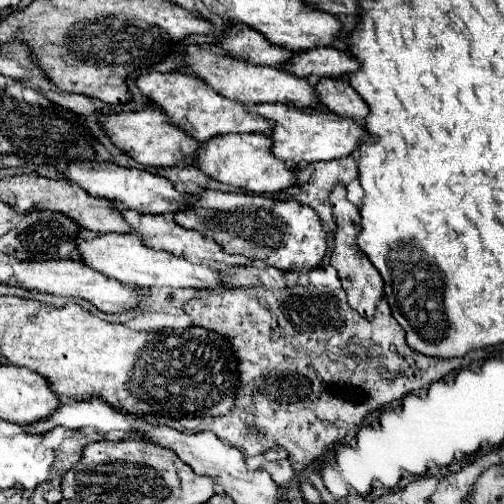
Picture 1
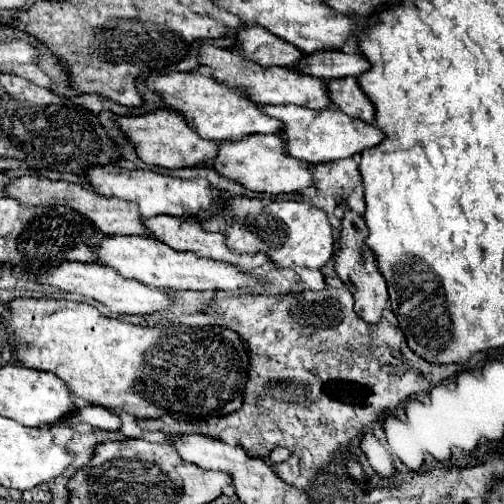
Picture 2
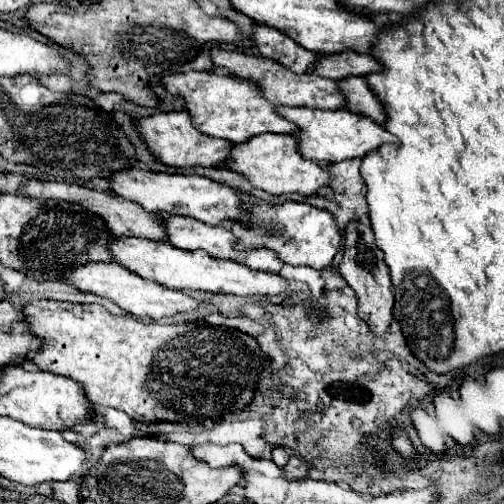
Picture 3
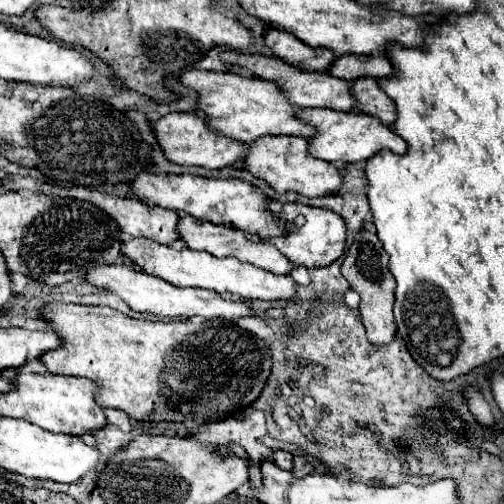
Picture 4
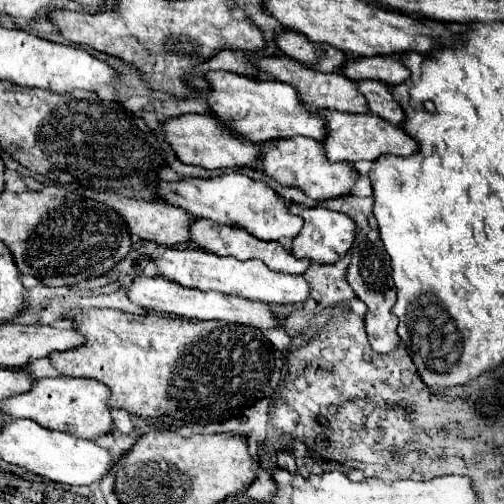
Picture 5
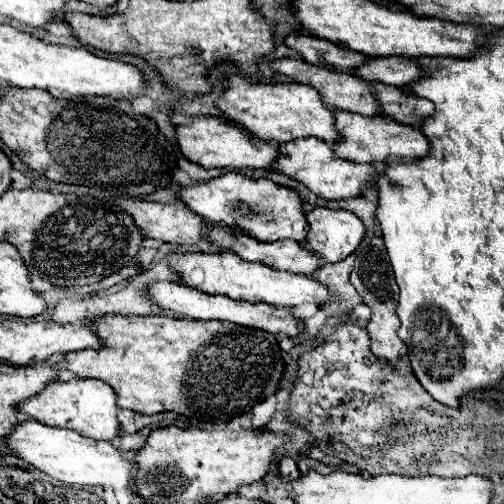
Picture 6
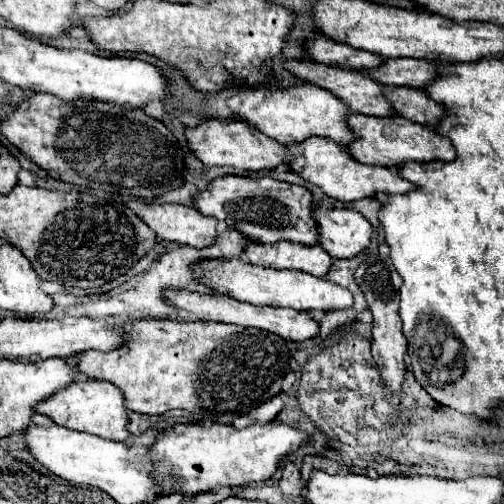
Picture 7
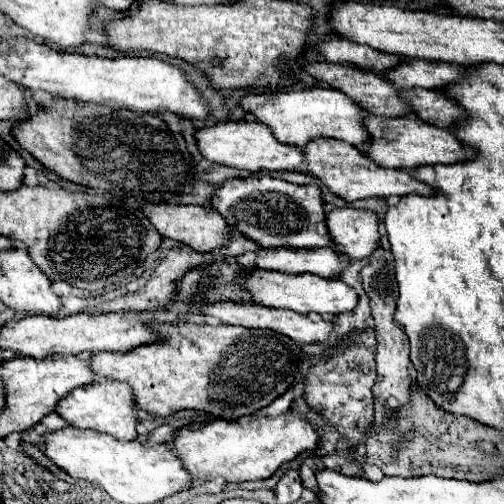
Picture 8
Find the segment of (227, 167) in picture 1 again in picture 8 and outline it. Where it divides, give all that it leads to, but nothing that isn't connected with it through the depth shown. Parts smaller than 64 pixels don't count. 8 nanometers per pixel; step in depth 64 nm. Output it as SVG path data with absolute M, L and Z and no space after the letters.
M330 138L312 140L302 148L302 152L304 152L302 172L322 180L332 194L344 198L346 202L372 198L372 196L386 198L386 196L408 196L408 194L424 194L424 196L434 194L434 190L428 184L414 180L408 172L382 168L372 160L368 160L356 146L344 144L342 140L330 140Z

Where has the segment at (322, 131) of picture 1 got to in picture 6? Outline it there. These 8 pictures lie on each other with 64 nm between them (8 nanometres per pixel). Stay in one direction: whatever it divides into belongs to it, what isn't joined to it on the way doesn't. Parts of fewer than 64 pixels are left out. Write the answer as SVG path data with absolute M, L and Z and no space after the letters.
M334 112L336 118L336 130L340 134L340 140L336 142L334 156L346 158L350 162L384 162L388 156L400 156L400 158L422 158L428 154L428 140L424 134L412 126L398 124L396 120L378 114L378 116L362 116L354 112Z

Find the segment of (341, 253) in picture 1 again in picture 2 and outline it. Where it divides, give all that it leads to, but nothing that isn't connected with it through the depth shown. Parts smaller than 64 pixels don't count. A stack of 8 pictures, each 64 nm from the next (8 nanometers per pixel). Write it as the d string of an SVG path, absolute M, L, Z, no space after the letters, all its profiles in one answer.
M344 202L344 218L342 218L342 232L338 238L340 244L340 252L334 258L334 270L340 276L340 280L344 282L344 286L348 288L348 292L352 292L354 296L354 308L356 314L368 322L368 324L376 324L382 318L382 310L388 304L388 288L386 288L386 280L382 276L382 272L376 266L376 258L372 252L368 252L368 246L364 244L366 236L368 236L368 228L366 222L360 214L356 214L354 210L350 210Z

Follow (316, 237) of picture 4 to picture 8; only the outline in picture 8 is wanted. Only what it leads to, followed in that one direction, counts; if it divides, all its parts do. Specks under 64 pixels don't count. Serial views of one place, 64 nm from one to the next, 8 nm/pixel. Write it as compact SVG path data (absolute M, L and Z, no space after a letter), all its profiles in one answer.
M334 208L326 212L328 234L332 236L334 250L340 254L352 256L356 260L368 258L378 242L380 232L374 212L368 210L354 210L354 208Z

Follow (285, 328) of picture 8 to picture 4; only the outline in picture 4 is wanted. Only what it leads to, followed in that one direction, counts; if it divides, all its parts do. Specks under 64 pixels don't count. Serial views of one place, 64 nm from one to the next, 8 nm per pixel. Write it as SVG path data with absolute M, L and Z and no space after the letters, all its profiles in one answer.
M122 262L116 264L100 264L100 268L92 268L84 280L100 290L108 290L116 294L120 300L124 300L132 310L142 314L152 314L158 318L174 318L174 316L202 316L202 318L224 318L224 320L238 320L242 316L254 316L254 310L246 306L244 302L222 298L218 292L200 290L200 288L176 288L156 276L148 276L144 272L136 272Z

